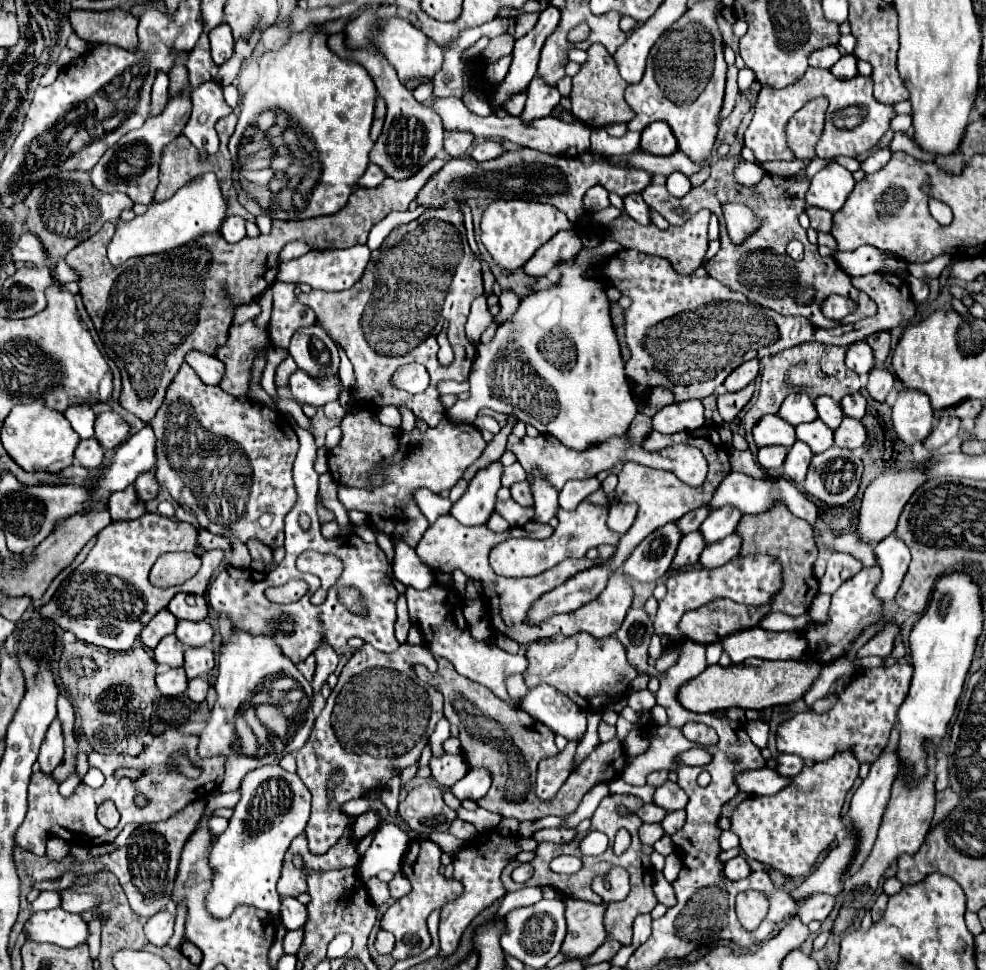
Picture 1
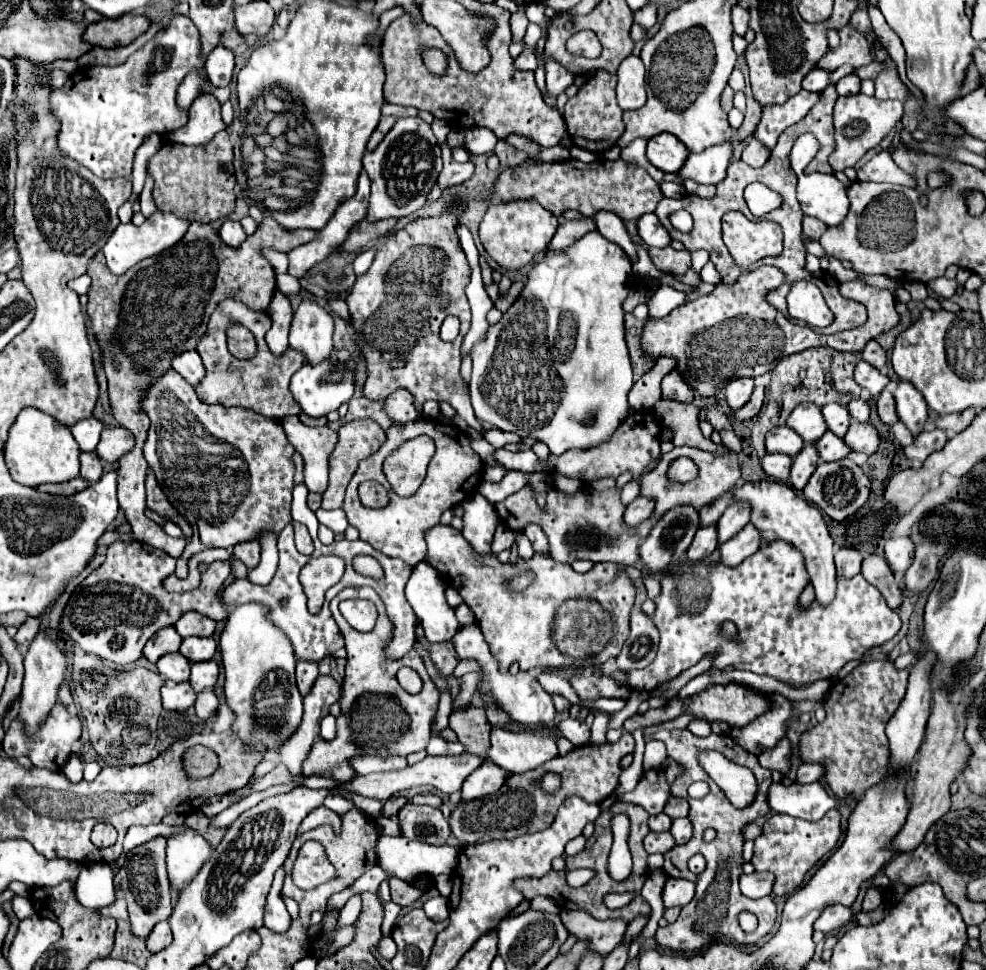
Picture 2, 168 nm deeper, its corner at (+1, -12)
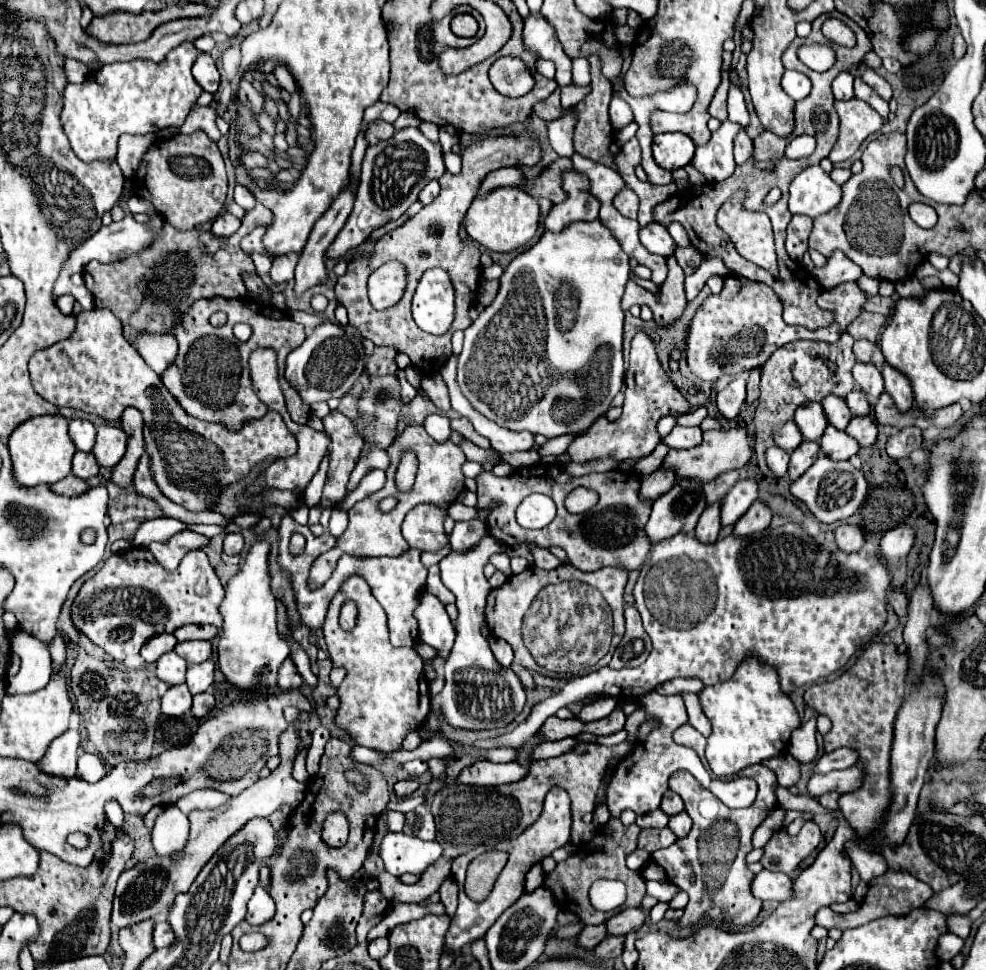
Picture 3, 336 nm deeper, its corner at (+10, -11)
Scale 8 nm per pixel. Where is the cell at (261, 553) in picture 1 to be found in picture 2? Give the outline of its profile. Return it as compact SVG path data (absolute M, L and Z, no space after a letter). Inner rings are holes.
M247 540L245 544L237 544L233 548L233 556L239 558L247 568L255 568L259 564L261 556L261 546L257 540Z

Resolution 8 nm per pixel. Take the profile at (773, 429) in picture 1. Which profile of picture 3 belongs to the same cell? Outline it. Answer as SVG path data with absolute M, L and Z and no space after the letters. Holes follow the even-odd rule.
M788 421L782 429L778 429L776 431L776 435L774 435L774 445L776 447L780 447L780 449L784 449L784 451L794 451L798 445L802 443L802 433L798 431L798 427L796 427L796 423L794 421Z

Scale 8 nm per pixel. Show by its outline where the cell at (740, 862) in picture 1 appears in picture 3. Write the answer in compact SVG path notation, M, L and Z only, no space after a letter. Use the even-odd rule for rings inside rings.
M760 871L750 883L752 895L760 901L784 901L792 897L792 879L776 871Z

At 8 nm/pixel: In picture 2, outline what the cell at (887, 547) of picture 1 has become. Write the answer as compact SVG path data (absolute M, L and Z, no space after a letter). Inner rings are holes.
M889 538L885 542L885 560L893 568L893 572L903 574L913 562L913 542L909 538Z

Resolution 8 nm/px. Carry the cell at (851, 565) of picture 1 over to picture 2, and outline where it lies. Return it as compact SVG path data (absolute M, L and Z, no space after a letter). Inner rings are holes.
M839 548L835 552L835 566L837 566L837 574L839 576L855 576L861 572L861 562L863 556L859 550L855 548Z

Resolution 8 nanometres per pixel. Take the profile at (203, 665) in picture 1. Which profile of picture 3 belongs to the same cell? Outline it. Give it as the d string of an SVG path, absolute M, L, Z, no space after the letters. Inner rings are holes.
M204 661L198 665L190 665L188 673L186 673L186 685L190 689L192 695L198 695L206 689L210 689L214 679L214 661Z

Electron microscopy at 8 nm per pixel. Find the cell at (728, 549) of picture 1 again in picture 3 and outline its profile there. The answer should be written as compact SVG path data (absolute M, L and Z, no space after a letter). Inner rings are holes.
M754 501L750 509L742 515L742 519L736 521L732 535L742 539L744 535L754 535L758 531L764 531L770 525L770 519L772 519L772 511L762 501Z

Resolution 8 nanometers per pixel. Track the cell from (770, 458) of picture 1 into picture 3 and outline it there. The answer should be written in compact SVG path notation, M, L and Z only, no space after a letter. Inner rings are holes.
M768 447L766 449L766 463L768 469L776 475L776 477L784 477L788 471L788 463L790 463L790 455L786 451L780 451L778 447Z

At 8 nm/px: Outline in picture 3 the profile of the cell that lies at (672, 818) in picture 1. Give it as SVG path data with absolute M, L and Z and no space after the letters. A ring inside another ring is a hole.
M682 811L682 813L674 815L674 817L670 817L668 827L672 829L672 833L674 833L678 839L682 839L682 837L688 835L688 831L690 831L690 827L692 827L692 819L688 817L686 811Z

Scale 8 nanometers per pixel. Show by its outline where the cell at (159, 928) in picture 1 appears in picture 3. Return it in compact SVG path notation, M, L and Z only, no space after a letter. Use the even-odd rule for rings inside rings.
M156 921L156 925L154 925L154 939L152 939L154 947L156 947L156 949L166 947L166 945L172 943L172 939L174 939L174 933L172 933L172 929L168 927L168 923L166 923L166 921Z

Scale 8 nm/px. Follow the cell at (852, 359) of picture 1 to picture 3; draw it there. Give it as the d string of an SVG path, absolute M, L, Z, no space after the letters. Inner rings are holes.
M856 363L854 369L852 369L852 375L854 375L854 381L860 385L860 389L870 399L878 399L880 393L884 391L884 377L882 377L882 373L874 365Z

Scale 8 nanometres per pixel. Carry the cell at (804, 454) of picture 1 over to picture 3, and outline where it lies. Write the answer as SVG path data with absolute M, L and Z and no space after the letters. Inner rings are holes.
M802 441L790 455L790 467L788 467L788 479L796 481L800 475L804 475L810 465L816 461L818 457L818 443L814 441Z

